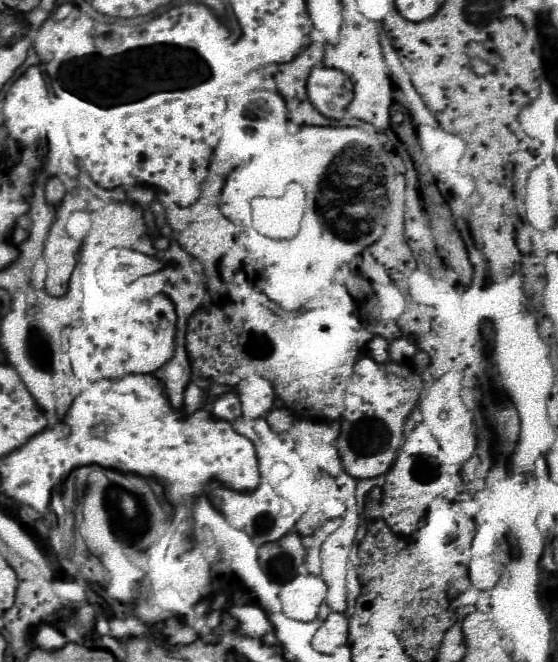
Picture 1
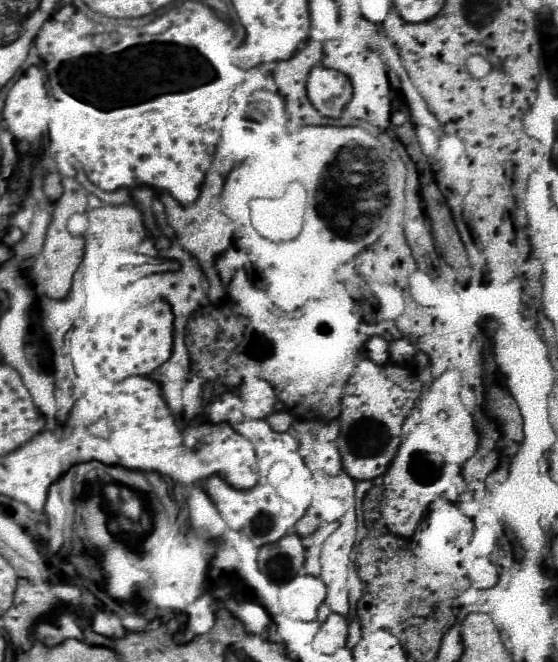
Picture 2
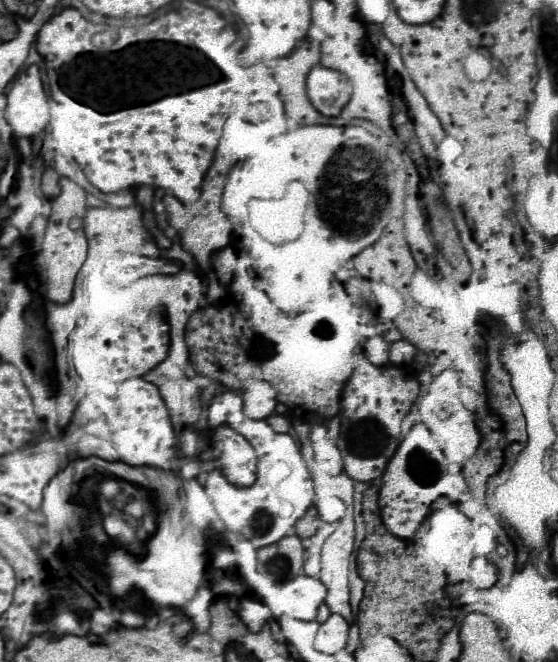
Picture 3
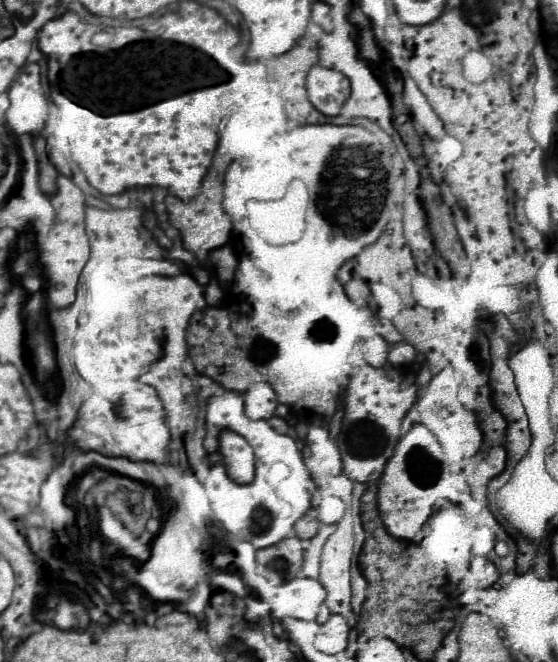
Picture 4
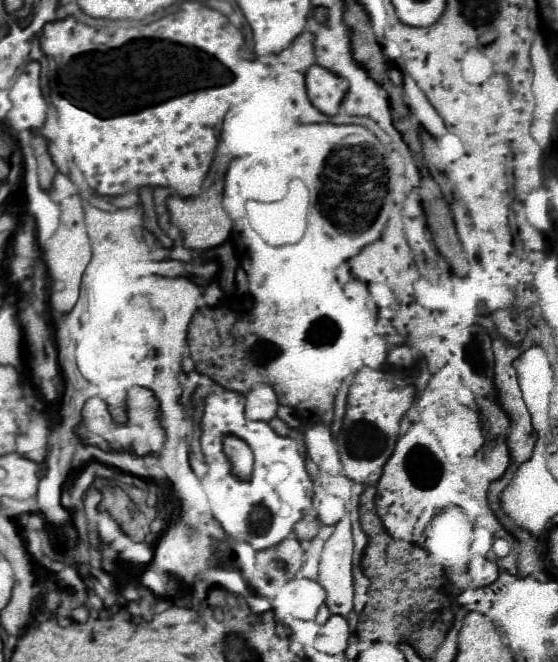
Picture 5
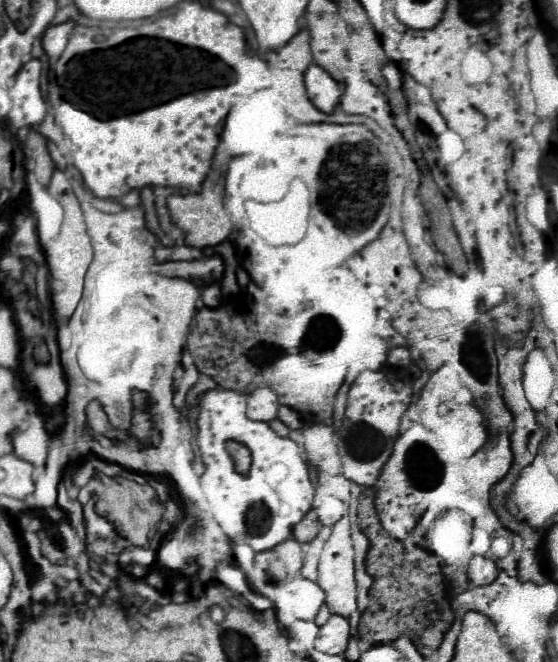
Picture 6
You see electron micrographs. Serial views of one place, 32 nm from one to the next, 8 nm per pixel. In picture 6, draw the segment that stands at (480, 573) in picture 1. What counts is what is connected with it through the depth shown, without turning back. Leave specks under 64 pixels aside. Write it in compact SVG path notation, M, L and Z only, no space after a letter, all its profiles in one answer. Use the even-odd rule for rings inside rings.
M474 556L470 560L470 570L468 570L470 582L474 586L482 586L482 584L490 584L492 580L496 580L498 576L498 566L494 560L486 558L486 556Z

